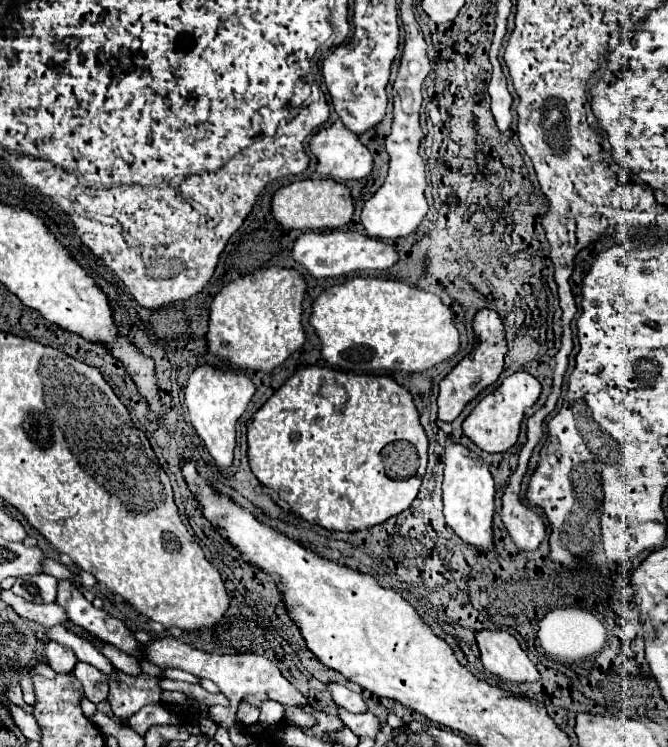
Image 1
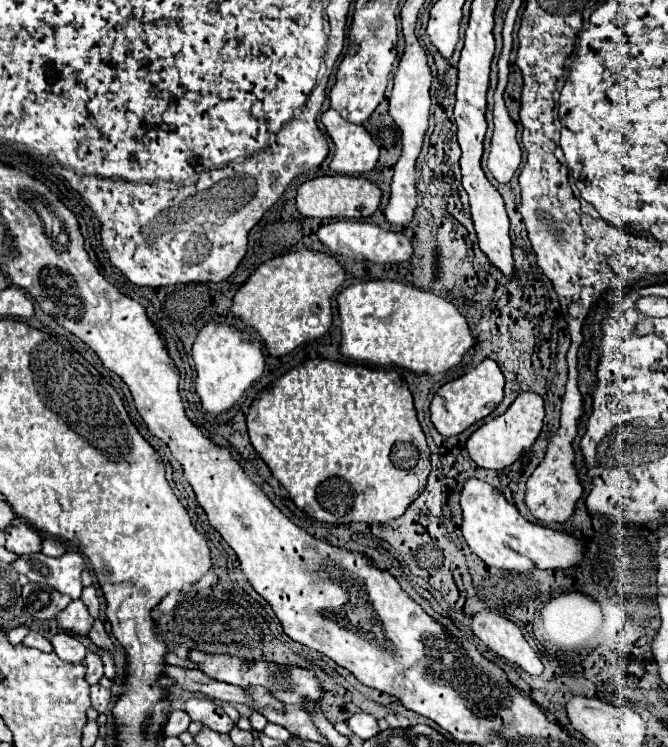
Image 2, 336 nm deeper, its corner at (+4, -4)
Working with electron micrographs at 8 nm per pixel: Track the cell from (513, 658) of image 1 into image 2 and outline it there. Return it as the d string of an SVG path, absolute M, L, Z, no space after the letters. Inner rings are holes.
M477 612L473 616L473 634L479 636L501 658L521 666L525 672L533 676L543 672L541 660L523 638L519 626L511 620L495 612Z

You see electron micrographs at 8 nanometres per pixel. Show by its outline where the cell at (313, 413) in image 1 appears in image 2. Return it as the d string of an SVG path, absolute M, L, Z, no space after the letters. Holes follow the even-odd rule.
M315 358L309 362L299 364L297 368L289 370L281 378L275 380L273 386L265 388L257 400L253 400L249 412L247 412L247 428L249 428L249 438L257 454L265 460L265 464L271 468L273 476L281 482L281 486L291 494L293 502L297 508L307 512L311 518L321 520L321 522L331 522L331 524L349 524L349 522L389 522L399 518L407 506L419 498L419 494L425 490L427 476L431 472L431 460L429 460L429 446L425 442L425 434L417 422L417 412L413 408L413 396L409 392L407 382L401 378L399 372L387 370L387 368L373 368L365 364L343 364L337 360L327 360L327 358Z

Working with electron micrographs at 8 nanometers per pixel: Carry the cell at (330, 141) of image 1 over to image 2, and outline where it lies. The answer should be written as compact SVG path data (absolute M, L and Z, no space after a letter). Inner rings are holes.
M331 108L323 112L321 122L335 144L335 156L331 162L333 172L359 176L375 168L379 146L363 126L347 122L339 112Z

